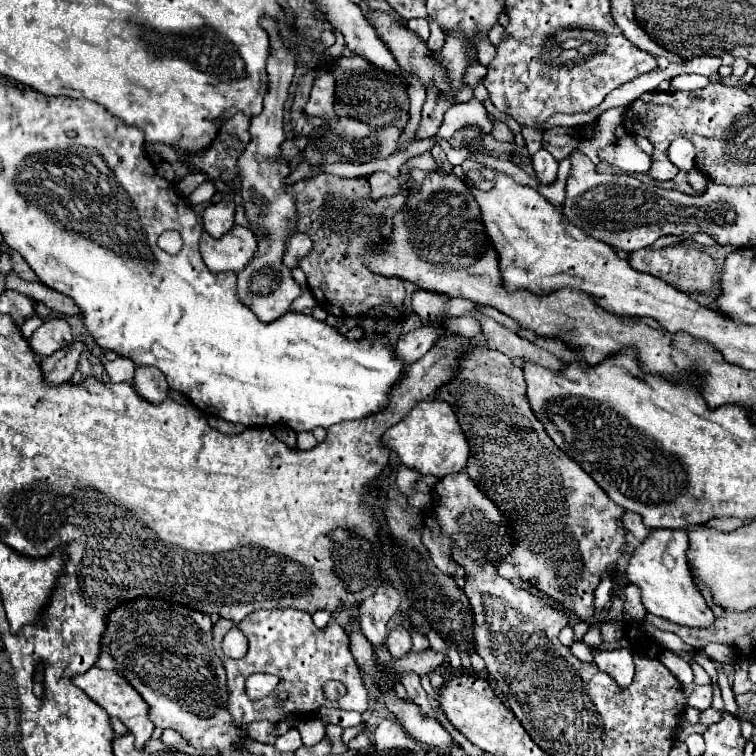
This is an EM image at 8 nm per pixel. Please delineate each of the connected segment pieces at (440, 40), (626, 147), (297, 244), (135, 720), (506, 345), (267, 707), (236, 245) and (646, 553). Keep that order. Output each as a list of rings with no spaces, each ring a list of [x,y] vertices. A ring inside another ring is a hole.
[[[428,20],[430,22],[430,38],[428,38],[428,48],[432,50],[432,48],[436,48],[436,50],[440,50],[440,44],[444,44],[444,36],[440,36],[440,28],[436,28],[436,24],[432,24],[432,20]]]
[[[632,136],[616,140],[608,148],[600,150],[598,156],[626,172],[648,172],[650,170],[650,156],[644,154],[632,140]]]
[[[296,232],[290,242],[288,242],[288,250],[284,254],[284,264],[288,268],[298,268],[300,260],[312,250],[312,240],[310,236],[304,236],[304,232]]]
[[[94,666],[88,672],[74,676],[74,684],[80,690],[84,690],[96,704],[100,704],[108,712],[108,716],[116,716],[134,734],[136,746],[144,748],[144,744],[148,742],[148,738],[154,730],[154,724],[148,720],[148,704],[142,700],[142,696],[124,678],[120,678],[112,670],[100,670]]]
[[[470,310],[470,316],[480,322],[482,332],[484,332],[490,348],[500,350],[510,358],[518,358],[520,356],[520,358],[532,360],[532,362],[536,362],[540,366],[546,366],[548,370],[554,370],[554,372],[562,370],[562,362],[554,354],[550,354],[550,352],[542,350],[540,346],[532,344],[530,340],[518,336],[516,332],[512,332],[506,326],[498,324],[494,318],[488,318],[488,316],[480,314],[478,310]]]
[[[284,608],[284,610],[256,610],[248,614],[242,622],[234,624],[232,620],[220,618],[214,624],[214,648],[216,654],[222,658],[226,676],[228,676],[228,710],[232,714],[232,720],[236,724],[250,724],[254,720],[272,720],[280,722],[286,714],[298,714],[298,716],[310,716],[320,706],[332,706],[342,710],[356,710],[366,712],[368,710],[368,690],[364,688],[364,682],[360,678],[356,660],[350,654],[350,638],[342,626],[338,626],[334,620],[326,626],[326,630],[318,630],[312,622],[312,616],[308,612]],[[232,626],[238,626],[242,634],[248,638],[248,652],[240,660],[228,658],[222,650],[222,640]],[[254,672],[266,672],[276,674],[280,678],[278,688],[264,700],[250,700],[244,692],[244,682]],[[328,680],[342,680],[348,688],[346,696],[338,700],[328,700],[324,694],[324,684]],[[280,692],[288,692],[288,698],[280,702]]]
[[[234,226],[230,232],[226,232],[220,238],[212,238],[208,232],[204,232],[200,238],[202,260],[212,272],[240,272],[240,268],[244,268],[248,264],[248,260],[252,258],[254,252],[256,252],[256,238],[244,226]]]
[[[654,530],[654,534],[640,544],[640,548],[634,552],[626,576],[632,584],[642,588],[642,604],[648,612],[662,616],[674,624],[688,626],[688,628],[710,628],[714,624],[714,614],[700,592],[696,592],[696,586],[692,584],[692,574],[688,572],[686,562],[686,530]]]

